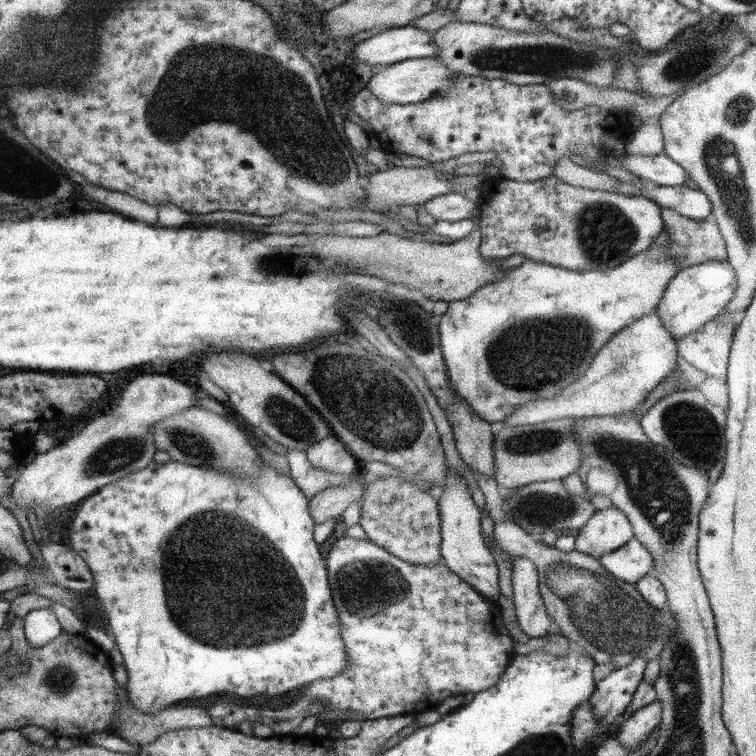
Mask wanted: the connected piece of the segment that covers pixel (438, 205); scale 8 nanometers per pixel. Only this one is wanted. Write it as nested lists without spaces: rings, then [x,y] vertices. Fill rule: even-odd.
[[[448,193],[430,198],[424,208],[436,220],[459,221],[472,218],[478,212],[480,201],[470,201],[463,193]]]

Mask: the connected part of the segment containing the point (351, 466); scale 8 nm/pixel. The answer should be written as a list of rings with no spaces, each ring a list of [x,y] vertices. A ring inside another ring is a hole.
[[[334,434],[312,444],[307,450],[307,458],[314,468],[337,474],[352,474],[361,465],[361,461]]]

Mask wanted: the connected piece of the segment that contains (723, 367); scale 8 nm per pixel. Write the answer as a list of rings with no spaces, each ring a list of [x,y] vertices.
[[[722,313],[709,320],[700,331],[677,338],[678,354],[708,377],[727,381],[735,330],[732,314]]]

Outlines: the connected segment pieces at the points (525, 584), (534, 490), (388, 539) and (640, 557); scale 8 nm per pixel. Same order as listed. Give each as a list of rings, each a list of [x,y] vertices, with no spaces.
[[[520,556],[512,564],[513,602],[524,634],[530,637],[553,637],[555,624],[545,609],[545,600],[538,588],[535,563]]]
[[[546,480],[506,490],[505,504],[509,517],[522,529],[538,540],[547,529],[564,533],[573,528],[581,529],[598,509],[582,496],[570,494],[560,480]]]
[[[382,476],[369,480],[362,498],[359,523],[366,531],[366,540],[409,564],[436,565],[442,562],[440,504],[428,490],[402,476]]]
[[[635,536],[624,546],[603,554],[599,562],[612,576],[634,585],[649,574],[655,564],[650,551]]]

